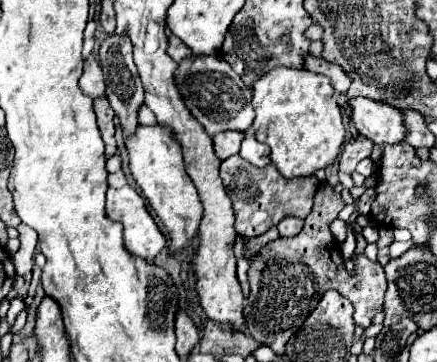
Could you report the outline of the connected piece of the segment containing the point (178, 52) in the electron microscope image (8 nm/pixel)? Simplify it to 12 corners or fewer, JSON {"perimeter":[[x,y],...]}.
{"perimeter":[[176,35],[168,37],[168,55],[174,61],[190,57],[190,49]]}

